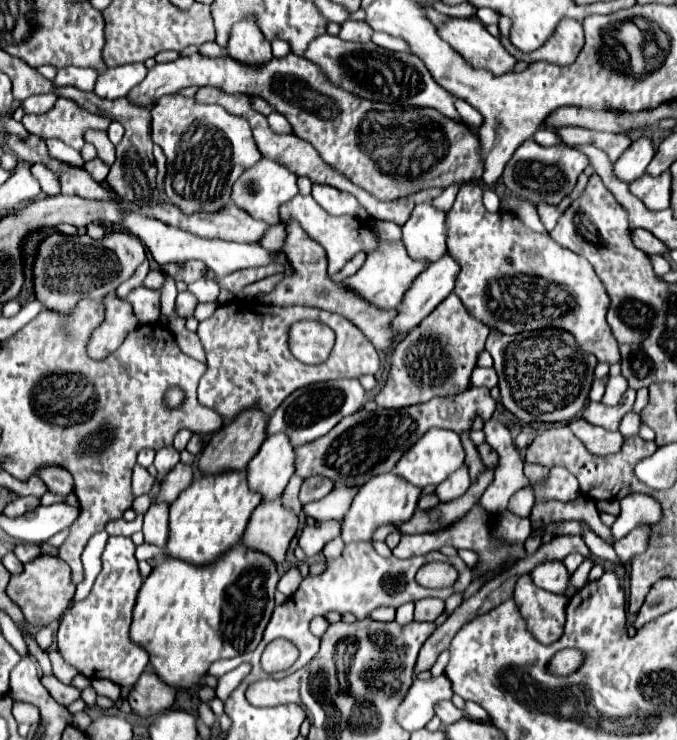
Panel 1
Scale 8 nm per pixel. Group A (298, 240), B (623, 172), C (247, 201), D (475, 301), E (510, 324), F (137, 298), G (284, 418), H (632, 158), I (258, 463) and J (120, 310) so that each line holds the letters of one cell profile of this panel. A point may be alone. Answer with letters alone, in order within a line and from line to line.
A
B H
C
D E
F
G
I
J

